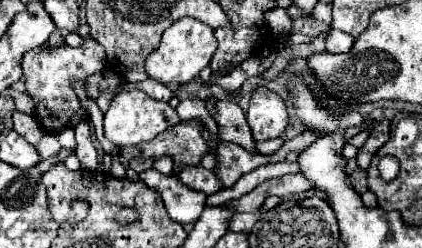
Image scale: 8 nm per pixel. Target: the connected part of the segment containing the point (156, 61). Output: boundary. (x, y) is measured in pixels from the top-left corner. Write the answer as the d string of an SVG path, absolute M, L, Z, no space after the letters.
M185 16L185 18L179 18L175 24L171 24L171 28L163 32L161 44L153 54L149 54L145 68L147 68L147 74L159 82L171 82L171 80L191 82L211 62L215 50L217 50L217 40L213 36L213 28L191 16Z

